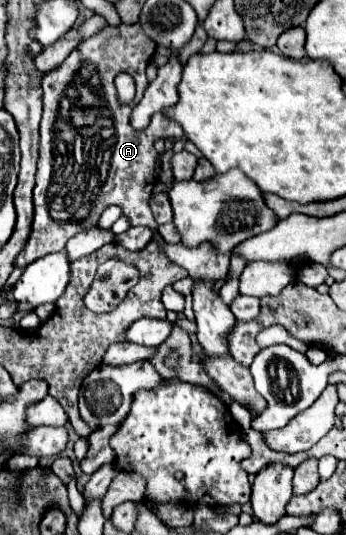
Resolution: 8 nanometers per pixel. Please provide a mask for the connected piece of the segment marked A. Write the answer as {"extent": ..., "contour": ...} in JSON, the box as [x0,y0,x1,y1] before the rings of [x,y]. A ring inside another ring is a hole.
{"extent":[16,23,184,267],"contour":[[[120,23],[118,27],[106,25],[96,35],[84,39],[82,45],[78,45],[78,49],[74,49],[74,53],[70,53],[70,57],[60,67],[44,75],[42,79],[44,117],[40,123],[42,139],[40,139],[40,159],[34,187],[34,223],[30,239],[16,259],[18,267],[26,267],[28,263],[44,255],[62,251],[70,237],[74,237],[80,231],[90,231],[92,227],[96,227],[102,211],[108,205],[120,205],[122,213],[130,217],[132,225],[148,225],[152,231],[156,231],[158,225],[148,207],[150,191],[154,187],[154,161],[158,157],[154,149],[154,139],[166,135],[182,139],[184,133],[174,121],[168,121],[164,115],[154,115],[150,119],[150,125],[142,131],[136,131],[128,121],[134,105],[142,99],[144,89],[148,87],[144,71],[154,51],[156,43],[150,37],[146,37],[140,23]],[[120,71],[130,73],[136,81],[136,97],[128,105],[120,105],[116,99],[114,77]]]}

